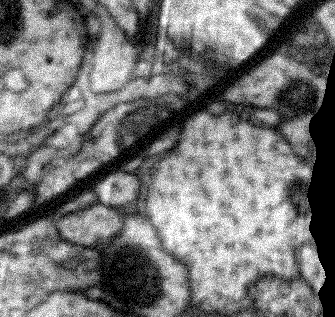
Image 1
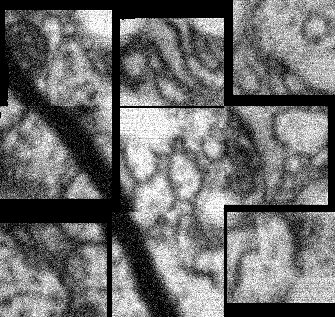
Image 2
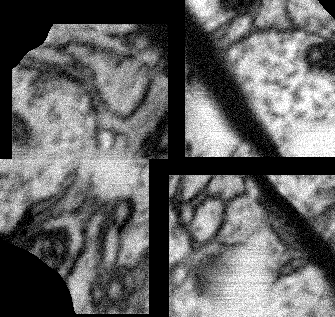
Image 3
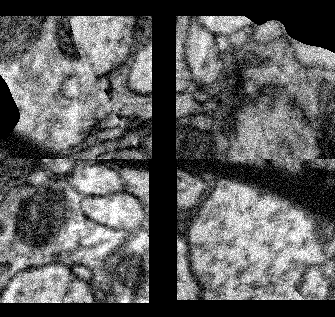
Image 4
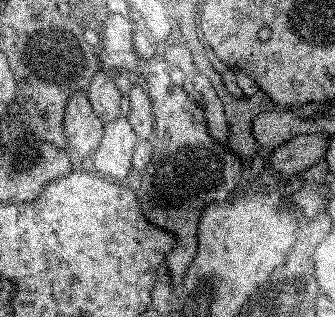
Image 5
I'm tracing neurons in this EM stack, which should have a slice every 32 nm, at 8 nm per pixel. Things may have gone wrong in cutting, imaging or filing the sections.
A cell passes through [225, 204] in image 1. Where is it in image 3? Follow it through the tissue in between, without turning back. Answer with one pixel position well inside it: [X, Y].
[276, 104]

